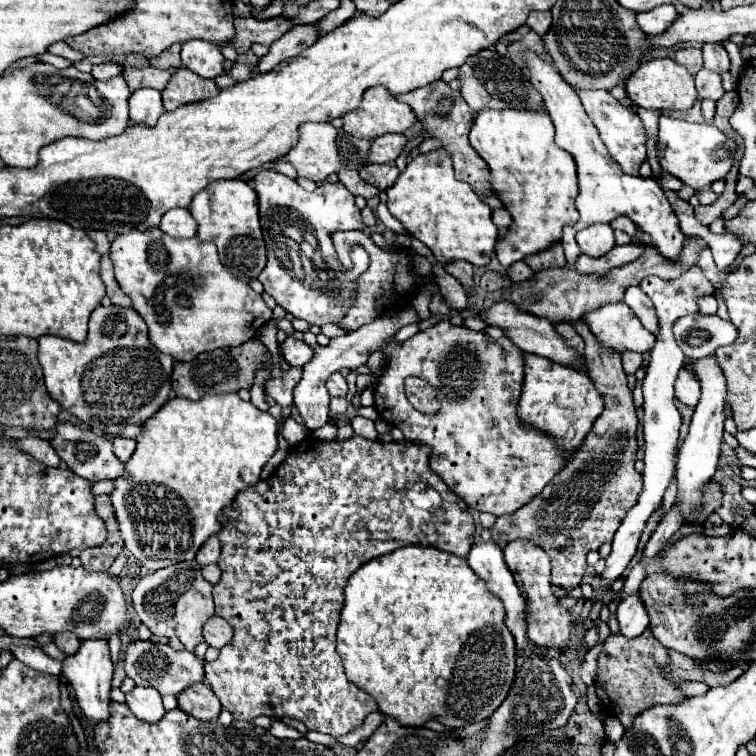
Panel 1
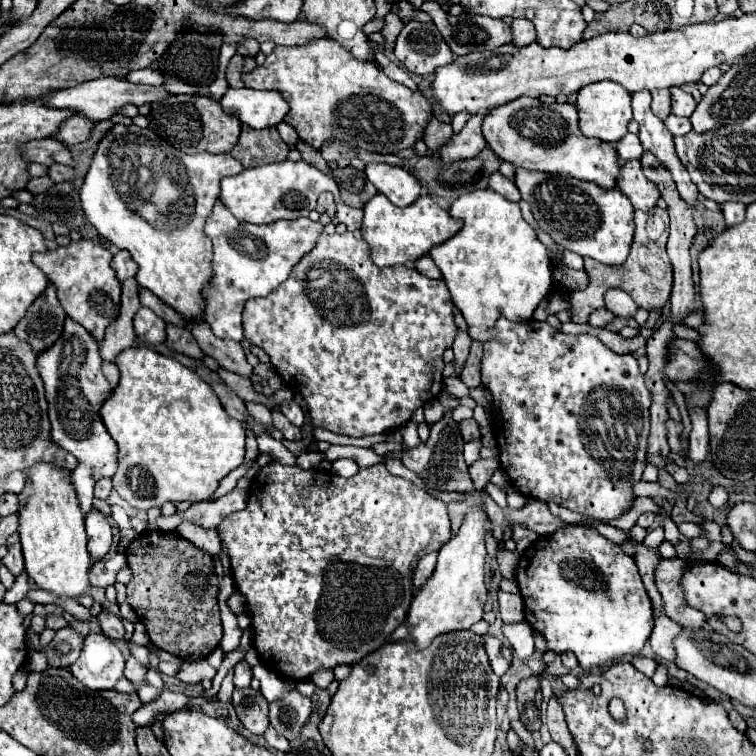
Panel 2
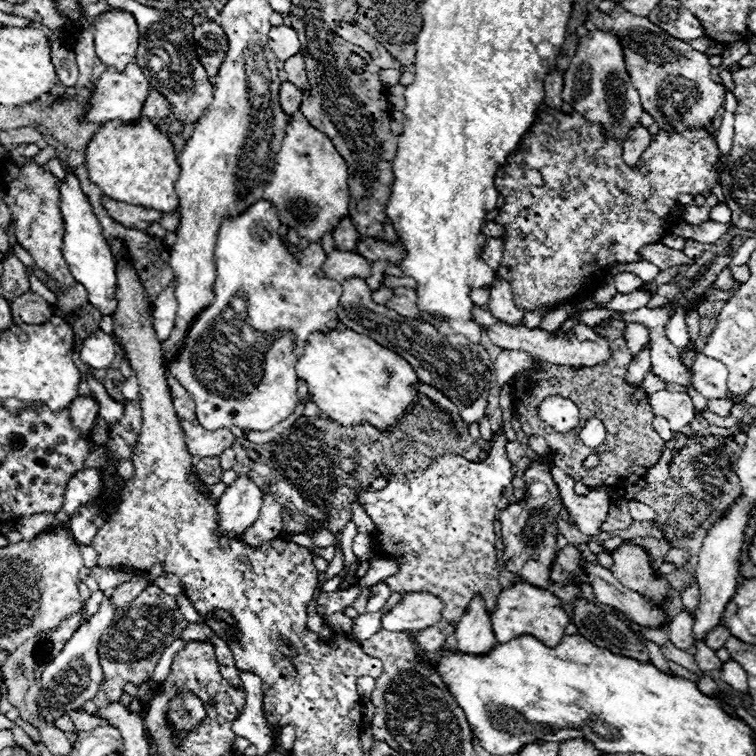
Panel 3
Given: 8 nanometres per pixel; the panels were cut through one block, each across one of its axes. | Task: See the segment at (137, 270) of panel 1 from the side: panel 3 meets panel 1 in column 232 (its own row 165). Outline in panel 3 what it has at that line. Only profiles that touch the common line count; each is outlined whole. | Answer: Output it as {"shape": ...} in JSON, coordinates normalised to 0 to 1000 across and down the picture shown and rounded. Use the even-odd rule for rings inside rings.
{"shape":[[[399,148],[389,151],[373,196],[365,206],[362,235],[352,246],[352,265],[360,265],[373,296],[389,299],[407,320],[423,317],[431,307],[439,307],[452,286],[460,283],[460,222],[458,212],[442,198],[442,190],[431,177],[415,172]]]}

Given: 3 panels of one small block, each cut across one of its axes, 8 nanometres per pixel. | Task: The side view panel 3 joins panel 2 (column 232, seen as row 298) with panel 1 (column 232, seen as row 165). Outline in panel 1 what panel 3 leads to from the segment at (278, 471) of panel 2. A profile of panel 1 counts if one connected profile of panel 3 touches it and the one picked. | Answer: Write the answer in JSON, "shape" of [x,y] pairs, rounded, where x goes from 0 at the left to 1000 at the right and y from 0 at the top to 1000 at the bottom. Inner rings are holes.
{"shape":[[[410,577],[405,585],[397,585],[397,587],[386,590],[384,595],[386,598],[381,601],[381,606],[362,622],[362,627],[354,635],[344,635],[341,640],[315,651],[307,669],[296,672],[294,683],[312,683],[312,685],[296,685],[296,698],[288,706],[291,720],[294,720],[294,735],[288,743],[288,749],[294,754],[294,765],[283,775],[283,799],[286,799],[286,812],[294,815],[296,820],[302,820],[304,828],[310,828],[310,844],[304,852],[299,852],[291,860],[288,873],[272,876],[270,889],[272,889],[272,897],[275,897],[283,918],[288,921],[294,937],[302,939],[310,947],[310,952],[333,955],[341,947],[354,947],[360,952],[384,950],[384,952],[394,952],[394,955],[405,958],[407,966],[429,968],[429,971],[447,976],[447,974],[455,974],[455,971],[471,966],[474,960],[479,960],[481,950],[489,942],[500,939],[495,923],[487,921],[481,913],[476,913],[471,905],[466,905],[458,897],[450,865],[444,862],[444,831],[447,831],[450,807],[455,799],[452,783],[455,783],[455,775],[458,775],[463,759],[471,757],[487,741],[500,738],[500,735],[513,733],[513,730],[521,730],[524,725],[532,725],[540,720],[566,720],[566,722],[577,722],[577,725],[595,730],[595,733],[616,735],[624,717],[627,717],[627,688],[619,677],[619,669],[608,659],[603,659],[603,653],[577,627],[571,627],[571,622],[566,622],[566,593],[563,590],[550,590],[542,585],[505,587],[500,582],[484,582],[476,577],[466,577],[463,582],[455,582],[455,585],[418,585],[418,579]],[[550,638],[561,638],[561,640],[566,640],[582,651],[585,669],[579,675],[574,675],[574,677],[553,675],[545,669],[545,664],[540,664],[537,643],[545,643]]]}

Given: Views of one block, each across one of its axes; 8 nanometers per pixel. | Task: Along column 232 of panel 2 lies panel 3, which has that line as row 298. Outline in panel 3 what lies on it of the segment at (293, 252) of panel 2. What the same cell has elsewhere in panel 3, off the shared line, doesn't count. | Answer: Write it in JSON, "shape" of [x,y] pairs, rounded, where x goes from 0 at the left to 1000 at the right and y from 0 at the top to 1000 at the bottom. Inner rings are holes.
{"shape":[[[347,265],[347,267],[339,267],[336,272],[331,272],[331,278],[320,280],[315,288],[296,288],[294,299],[291,299],[291,310],[288,310],[288,317],[286,317],[286,373],[283,373],[283,399],[262,418],[262,423],[257,426],[249,447],[246,447],[246,458],[238,463],[238,471],[230,481],[222,484],[225,495],[230,495],[230,500],[235,500],[235,505],[241,505],[241,511],[246,511],[246,516],[251,516],[257,532],[259,532],[259,553],[262,558],[272,566],[272,569],[288,569],[288,566],[320,566],[320,569],[339,569],[339,571],[349,571],[349,569],[357,569],[360,563],[365,563],[368,558],[378,556],[392,534],[394,534],[394,497],[392,497],[392,479],[394,474],[399,471],[399,463],[402,463],[402,455],[407,450],[407,444],[413,439],[437,439],[437,437],[444,437],[450,431],[450,423],[444,418],[444,410],[447,410],[447,397],[452,392],[452,376],[447,376],[444,370],[437,370],[426,362],[423,352],[426,347],[431,347],[431,333],[426,328],[423,320],[418,320],[413,324],[413,328],[405,328],[402,333],[397,336],[384,336],[376,323],[373,323],[373,315],[368,310],[373,294],[360,272],[360,267],[354,265]],[[315,394],[320,394],[325,399],[325,418],[320,418],[320,423],[315,423]]]}

